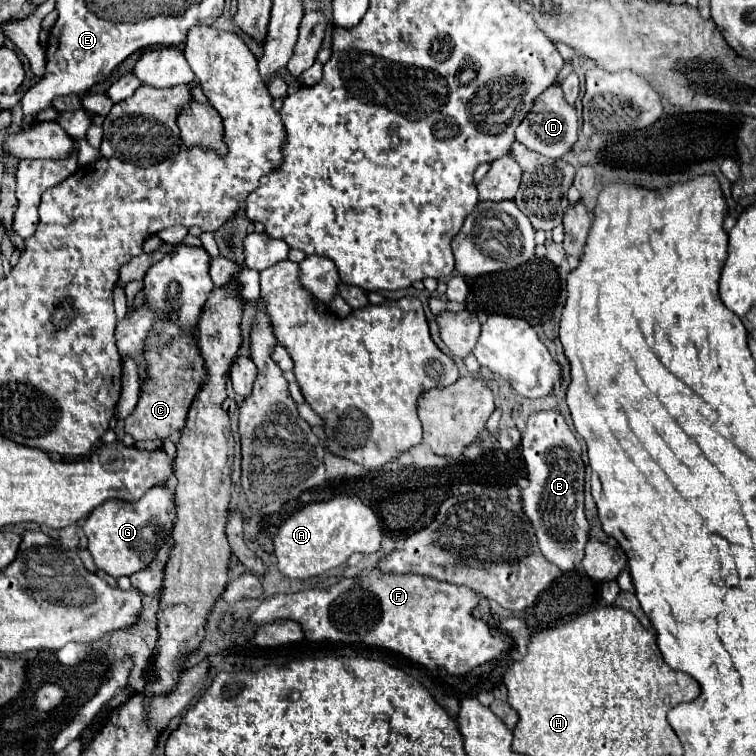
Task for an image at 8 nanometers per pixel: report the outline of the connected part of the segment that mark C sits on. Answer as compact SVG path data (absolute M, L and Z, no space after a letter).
M158 321L156 331L152 333L150 341L146 341L146 361L148 361L148 381L142 385L140 401L134 413L124 421L124 431L134 437L136 441L144 439L168 439L174 431L180 431L186 423L188 407L198 393L206 371L204 359L200 357L196 339L182 335L176 325Z

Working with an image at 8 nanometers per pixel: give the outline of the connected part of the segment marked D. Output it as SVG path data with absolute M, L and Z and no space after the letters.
M554 85L536 99L532 111L520 123L520 127L516 131L516 139L522 145L526 145L528 149L532 149L544 157L550 157L550 159L560 159L564 153L568 153L572 149L572 145L578 139L578 119L576 119L574 107L564 101L560 87Z

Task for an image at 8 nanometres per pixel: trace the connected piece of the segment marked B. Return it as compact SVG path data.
M540 411L528 419L526 429L522 431L522 455L526 461L528 487L522 489L520 501L528 521L534 525L542 555L562 571L572 571L580 567L584 547L588 543L588 521L584 517L584 463L580 459L580 453L582 451L578 439L558 411Z

